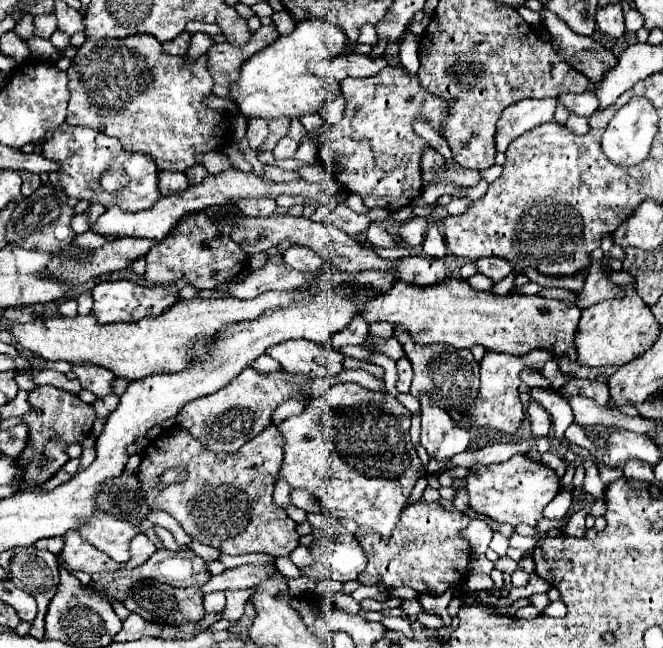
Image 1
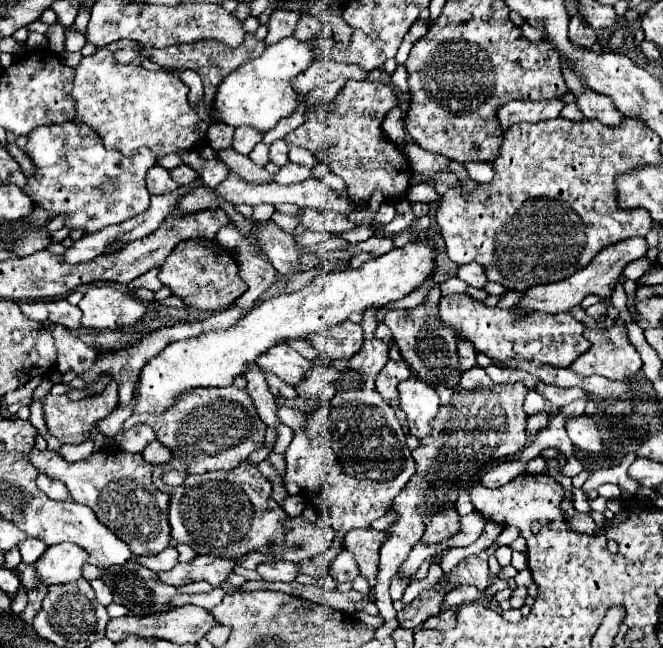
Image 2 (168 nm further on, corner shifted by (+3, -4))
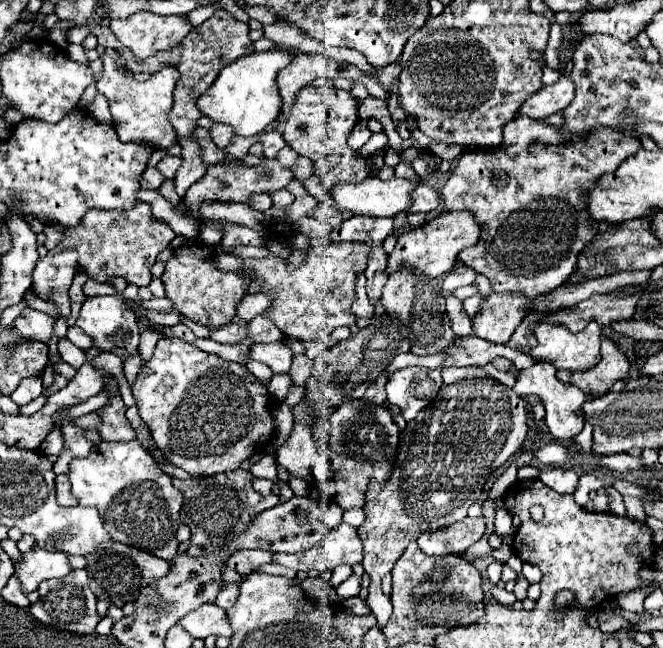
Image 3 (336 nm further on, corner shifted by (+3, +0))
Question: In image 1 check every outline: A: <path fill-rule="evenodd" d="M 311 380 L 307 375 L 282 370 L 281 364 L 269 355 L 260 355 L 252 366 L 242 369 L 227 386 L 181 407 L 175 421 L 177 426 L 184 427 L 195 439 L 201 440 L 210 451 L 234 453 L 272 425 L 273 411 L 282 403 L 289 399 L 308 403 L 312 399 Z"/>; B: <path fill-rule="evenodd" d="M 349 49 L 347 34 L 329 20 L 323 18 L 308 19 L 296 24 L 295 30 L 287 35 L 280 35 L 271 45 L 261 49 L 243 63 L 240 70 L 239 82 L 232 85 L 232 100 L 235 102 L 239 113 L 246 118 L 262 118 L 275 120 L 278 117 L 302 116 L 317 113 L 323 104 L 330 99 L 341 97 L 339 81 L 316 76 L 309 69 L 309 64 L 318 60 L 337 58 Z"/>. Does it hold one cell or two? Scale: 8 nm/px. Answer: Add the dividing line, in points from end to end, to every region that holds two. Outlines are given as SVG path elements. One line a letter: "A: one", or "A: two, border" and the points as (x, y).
A: two, border (251, 367), (264, 373), (278, 369), (281, 370)
B: one

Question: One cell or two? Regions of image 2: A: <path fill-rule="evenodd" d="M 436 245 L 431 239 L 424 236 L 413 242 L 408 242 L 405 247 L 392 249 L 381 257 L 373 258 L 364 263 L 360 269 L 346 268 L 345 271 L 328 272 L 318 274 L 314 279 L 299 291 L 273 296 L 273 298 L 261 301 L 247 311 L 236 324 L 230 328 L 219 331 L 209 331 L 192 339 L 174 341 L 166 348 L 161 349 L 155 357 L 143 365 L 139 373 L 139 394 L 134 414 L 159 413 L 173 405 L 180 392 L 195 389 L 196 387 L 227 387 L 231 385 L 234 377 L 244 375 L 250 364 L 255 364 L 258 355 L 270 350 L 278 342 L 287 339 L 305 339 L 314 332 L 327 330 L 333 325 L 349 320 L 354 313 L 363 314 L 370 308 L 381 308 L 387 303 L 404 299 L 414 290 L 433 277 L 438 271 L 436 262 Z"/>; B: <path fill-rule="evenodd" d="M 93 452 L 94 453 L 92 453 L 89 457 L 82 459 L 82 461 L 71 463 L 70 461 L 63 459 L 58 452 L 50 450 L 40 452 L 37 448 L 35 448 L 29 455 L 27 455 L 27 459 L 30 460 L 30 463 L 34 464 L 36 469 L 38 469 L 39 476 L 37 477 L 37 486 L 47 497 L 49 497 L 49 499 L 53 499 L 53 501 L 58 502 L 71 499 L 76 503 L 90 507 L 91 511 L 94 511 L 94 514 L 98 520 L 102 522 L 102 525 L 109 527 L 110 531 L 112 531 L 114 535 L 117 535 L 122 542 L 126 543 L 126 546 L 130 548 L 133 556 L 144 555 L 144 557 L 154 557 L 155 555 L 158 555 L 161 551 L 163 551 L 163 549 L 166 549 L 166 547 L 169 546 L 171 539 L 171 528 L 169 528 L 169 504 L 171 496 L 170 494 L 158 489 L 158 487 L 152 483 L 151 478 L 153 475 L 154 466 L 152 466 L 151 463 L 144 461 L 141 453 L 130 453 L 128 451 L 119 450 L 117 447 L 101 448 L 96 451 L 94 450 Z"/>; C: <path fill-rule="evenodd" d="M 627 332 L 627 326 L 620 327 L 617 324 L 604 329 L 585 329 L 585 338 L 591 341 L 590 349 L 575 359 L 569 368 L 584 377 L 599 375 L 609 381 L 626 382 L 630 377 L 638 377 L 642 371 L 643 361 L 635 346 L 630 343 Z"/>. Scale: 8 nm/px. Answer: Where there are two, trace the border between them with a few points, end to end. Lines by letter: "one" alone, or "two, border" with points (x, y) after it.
A: one
B: two, border (39, 474), (43, 473), (60, 481), (66, 487), (70, 498)
C: one

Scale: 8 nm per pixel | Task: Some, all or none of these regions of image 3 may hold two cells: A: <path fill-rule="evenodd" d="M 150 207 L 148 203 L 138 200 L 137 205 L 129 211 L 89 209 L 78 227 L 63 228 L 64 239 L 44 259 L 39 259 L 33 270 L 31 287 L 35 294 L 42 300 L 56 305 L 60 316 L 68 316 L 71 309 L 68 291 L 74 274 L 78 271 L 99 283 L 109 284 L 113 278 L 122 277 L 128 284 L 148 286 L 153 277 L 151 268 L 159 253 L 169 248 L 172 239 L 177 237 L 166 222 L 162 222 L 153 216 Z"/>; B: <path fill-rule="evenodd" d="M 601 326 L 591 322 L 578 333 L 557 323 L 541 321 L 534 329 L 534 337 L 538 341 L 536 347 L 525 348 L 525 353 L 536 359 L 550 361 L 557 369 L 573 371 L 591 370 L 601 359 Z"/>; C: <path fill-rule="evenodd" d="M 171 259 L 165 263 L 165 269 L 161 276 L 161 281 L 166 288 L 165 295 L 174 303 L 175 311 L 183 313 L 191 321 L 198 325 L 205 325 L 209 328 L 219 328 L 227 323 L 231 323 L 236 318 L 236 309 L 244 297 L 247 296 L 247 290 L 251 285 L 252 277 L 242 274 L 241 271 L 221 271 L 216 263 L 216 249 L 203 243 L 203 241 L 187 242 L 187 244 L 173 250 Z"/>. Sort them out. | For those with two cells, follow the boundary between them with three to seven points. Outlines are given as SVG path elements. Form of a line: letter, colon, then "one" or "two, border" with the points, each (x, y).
A: two, border (49, 254), (63, 249), (73, 249), (78, 255), (77, 264), (80, 270)
B: one
C: one

